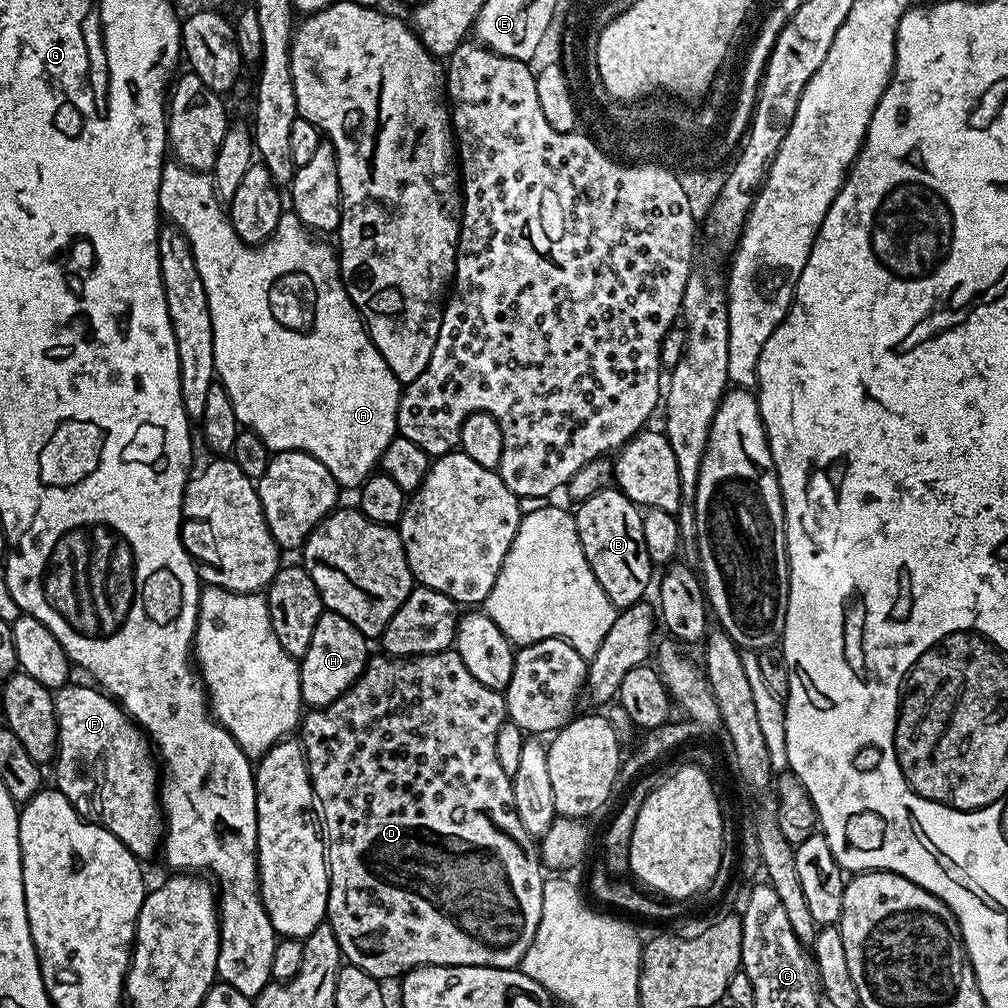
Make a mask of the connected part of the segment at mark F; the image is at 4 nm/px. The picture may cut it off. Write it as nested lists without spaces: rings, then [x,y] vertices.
[[[69,682],[54,692],[54,710],[58,722],[54,757],[55,787],[85,821],[101,824],[110,830],[110,834],[114,834],[114,838],[118,838],[118,842],[122,842],[122,846],[126,846],[126,850],[133,852],[137,860],[147,862],[155,852],[157,855],[161,851],[164,839],[165,818],[158,791],[158,764],[147,735],[132,723],[123,707],[107,692],[88,684]]]

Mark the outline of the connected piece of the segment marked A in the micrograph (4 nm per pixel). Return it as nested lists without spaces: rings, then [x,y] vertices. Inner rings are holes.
[[[168,162],[165,163],[164,169],[162,170],[162,178],[160,179],[160,185],[158,186],[158,202],[160,203],[160,214],[165,221],[171,222],[176,229],[178,229],[186,238],[186,242],[190,246],[192,251],[192,257],[194,262],[198,266],[198,278],[202,278],[202,286],[206,286],[206,302],[210,306],[210,322],[212,323],[212,333],[214,334],[214,366],[216,367],[215,379],[219,383],[224,385],[226,394],[230,398],[230,402],[234,406],[234,414],[238,418],[238,422],[249,432],[256,433],[257,438],[264,443],[265,447],[268,449],[269,453],[275,454],[277,452],[305,452],[310,454],[314,458],[318,458],[318,462],[322,462],[322,466],[326,466],[326,470],[330,470],[330,474],[335,478],[337,485],[341,489],[352,488],[352,490],[359,489],[360,485],[368,479],[369,476],[373,475],[377,471],[380,459],[384,457],[384,451],[390,446],[390,442],[396,437],[396,419],[398,418],[398,402],[400,401],[400,394],[402,391],[402,385],[399,378],[393,374],[390,370],[390,366],[386,366],[386,358],[382,358],[382,354],[378,350],[378,346],[374,346],[374,342],[370,338],[368,333],[368,328],[364,324],[364,320],[360,316],[360,311],[354,306],[354,302],[350,298],[350,294],[346,294],[346,286],[342,281],[340,281],[340,262],[337,253],[328,244],[323,244],[323,239],[317,238],[309,230],[304,223],[296,217],[295,212],[288,210],[283,213],[278,222],[278,226],[274,230],[274,234],[269,240],[265,240],[263,244],[257,246],[254,244],[247,244],[242,242],[242,238],[238,238],[238,234],[234,230],[231,220],[228,218],[228,214],[225,205],[222,203],[221,199],[216,193],[216,187],[213,184],[213,177],[211,175],[202,172],[193,172],[192,169],[184,167],[183,164],[179,162]]]

